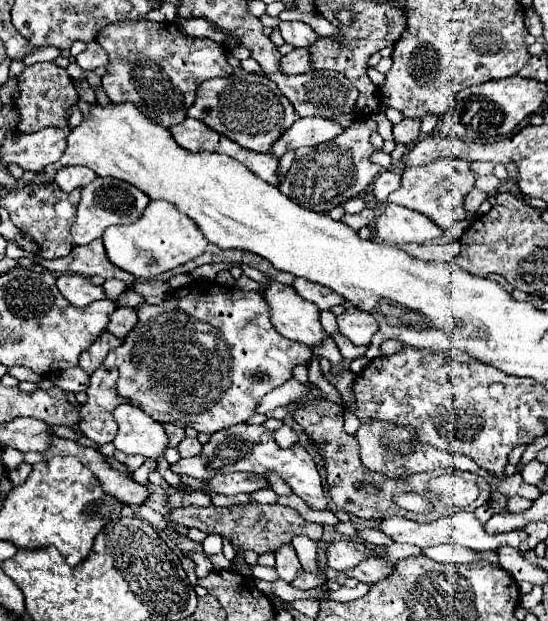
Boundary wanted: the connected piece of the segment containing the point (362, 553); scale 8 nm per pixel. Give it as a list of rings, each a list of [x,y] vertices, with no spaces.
[[[351,538],[351,540],[337,540],[327,546],[327,566],[333,570],[347,570],[355,568],[361,560],[373,556],[369,546]]]

